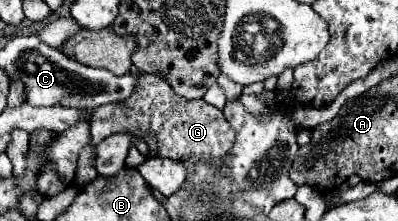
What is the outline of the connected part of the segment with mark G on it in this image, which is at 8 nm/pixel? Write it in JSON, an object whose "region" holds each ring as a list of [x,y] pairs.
{"region":[[[143,74],[133,90],[133,94],[123,102],[113,102],[99,106],[91,116],[91,140],[79,154],[79,166],[77,166],[77,178],[75,184],[85,186],[93,182],[99,174],[95,170],[95,146],[115,132],[133,132],[137,136],[143,136],[141,132],[157,132],[157,154],[167,158],[179,158],[187,160],[189,172],[193,170],[193,164],[201,158],[213,158],[219,160],[221,154],[225,154],[235,138],[235,132],[231,132],[231,126],[223,118],[223,112],[211,104],[201,100],[185,100],[179,98],[167,82],[163,82],[155,74]]]}

